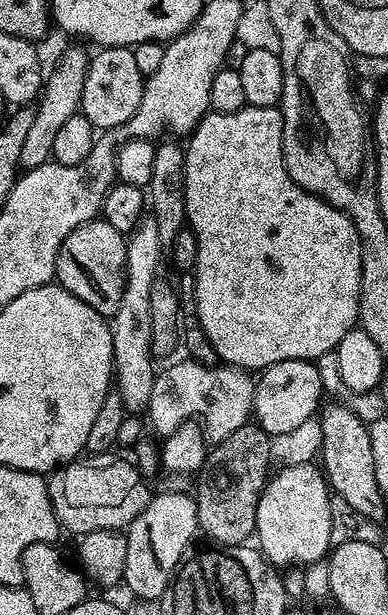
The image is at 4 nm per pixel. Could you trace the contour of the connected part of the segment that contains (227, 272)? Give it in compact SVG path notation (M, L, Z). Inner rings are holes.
M245 107L237 110L233 114L221 114L220 112L208 111L203 121L198 124L195 131L190 133L189 139L185 144L187 157L185 158L185 206L187 207L187 224L197 238L197 262L193 269L195 274L195 305L197 306L197 314L199 315L199 324L205 330L205 334L209 338L209 342L213 346L213 350L219 355L220 361L224 365L241 368L244 370L262 370L273 366L277 362L285 362L286 360L309 360L319 362L322 356L327 356L338 349L341 338L345 338L345 334L349 334L352 328L356 327L359 319L359 283L361 282L361 270L363 269L363 243L357 234L357 226L353 226L344 212L337 210L332 204L315 196L311 192L306 192L301 186L297 186L297 182L293 182L293 178L289 178L289 174L285 170L285 162L283 161L283 114L278 107L273 108L253 108Z

